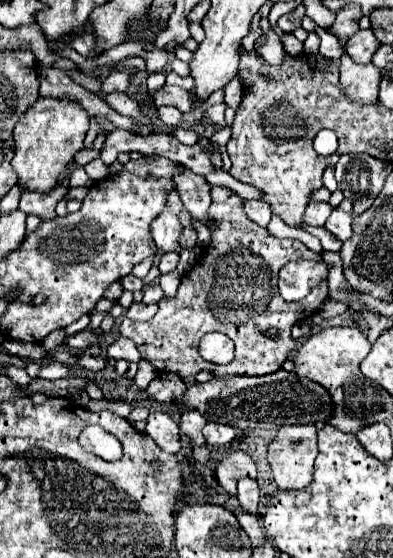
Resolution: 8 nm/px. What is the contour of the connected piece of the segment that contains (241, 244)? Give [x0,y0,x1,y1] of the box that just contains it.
[120,186,328,378]

